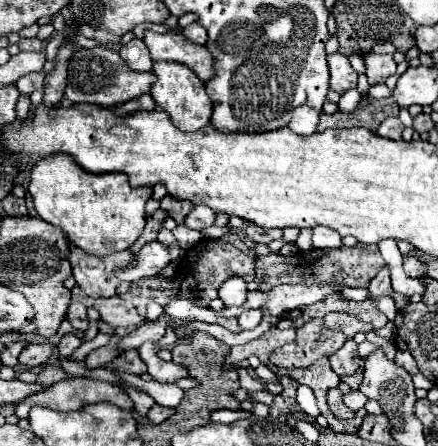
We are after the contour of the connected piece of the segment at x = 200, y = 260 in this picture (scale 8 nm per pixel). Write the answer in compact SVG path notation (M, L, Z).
M200 240L196 246L186 250L180 264L176 266L174 278L164 280L164 278L154 276L154 278L140 280L138 284L130 284L130 290L126 294L122 294L120 298L132 300L132 304L136 306L142 320L146 320L148 302L156 302L156 304L160 304L164 308L174 298L186 298L186 300L192 300L200 308L208 308L210 300L218 296L218 288L220 288L222 282L226 282L228 278L234 278L234 276L240 276L246 282L252 282L254 280L254 268L256 268L254 258L246 256L242 250L238 250L230 242L224 242L224 240Z

